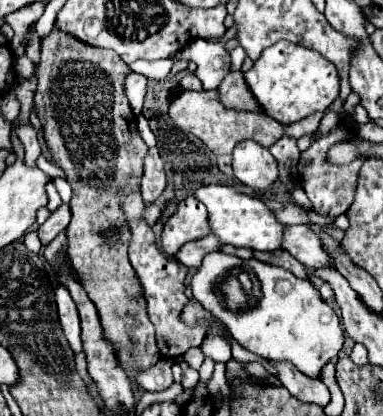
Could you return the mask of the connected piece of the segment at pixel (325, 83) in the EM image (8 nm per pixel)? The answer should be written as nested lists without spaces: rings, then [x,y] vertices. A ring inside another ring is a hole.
[[[279,41],[271,47],[267,47],[261,53],[261,57],[255,61],[253,69],[249,69],[245,73],[245,81],[247,81],[249,89],[253,91],[255,99],[259,101],[259,105],[265,109],[265,113],[281,123],[293,123],[315,111],[325,111],[339,95],[339,75],[337,75],[335,65],[331,65],[331,61],[327,61],[325,57],[319,57],[319,53],[315,53],[313,49],[293,45],[287,41]]]

